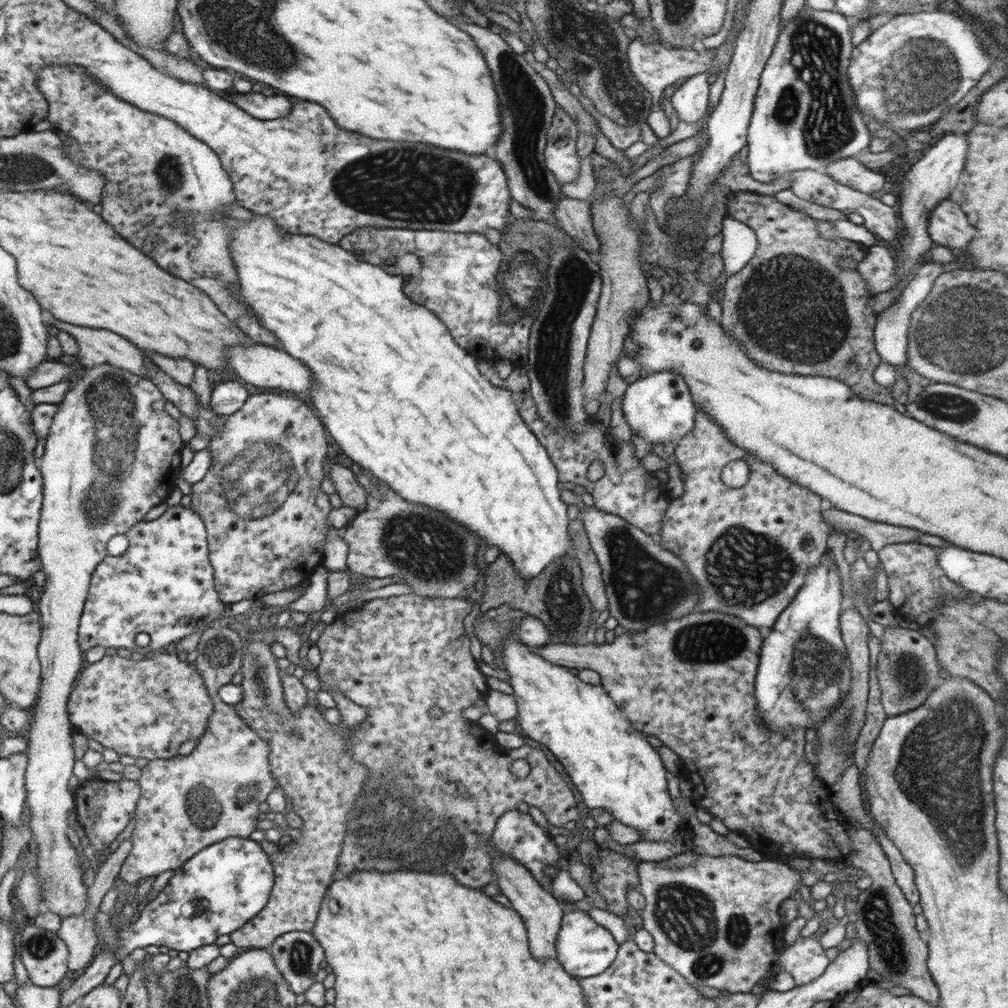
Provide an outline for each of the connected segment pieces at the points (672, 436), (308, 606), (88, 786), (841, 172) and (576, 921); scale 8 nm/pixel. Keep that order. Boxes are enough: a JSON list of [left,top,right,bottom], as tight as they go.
[[622,370,697,444],[286,565,336,613],[74,778,142,851],[822,156,884,193],[556,900,620,980]]

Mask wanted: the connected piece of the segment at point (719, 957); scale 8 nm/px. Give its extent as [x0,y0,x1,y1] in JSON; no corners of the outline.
[637,855,830,994]

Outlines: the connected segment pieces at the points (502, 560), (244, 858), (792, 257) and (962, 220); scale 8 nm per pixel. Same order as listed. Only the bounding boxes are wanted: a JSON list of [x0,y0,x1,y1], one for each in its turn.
[[480,554,594,645],[60,837,274,1007],[721,191,882,394],[927,198,974,251]]

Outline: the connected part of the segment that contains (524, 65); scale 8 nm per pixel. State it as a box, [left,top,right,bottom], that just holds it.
[447,16,564,230]

